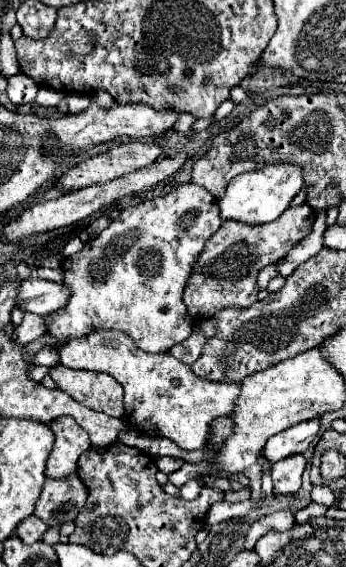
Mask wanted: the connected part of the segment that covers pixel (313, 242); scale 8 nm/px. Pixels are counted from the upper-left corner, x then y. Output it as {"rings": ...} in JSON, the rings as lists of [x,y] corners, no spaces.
{"rings":[[[320,213],[314,219],[314,227],[312,227],[310,235],[304,237],[300,243],[296,243],[290,249],[290,253],[282,261],[276,263],[278,273],[282,277],[288,277],[298,265],[302,265],[304,261],[314,257],[324,247],[324,231],[326,231],[326,213]]]}

